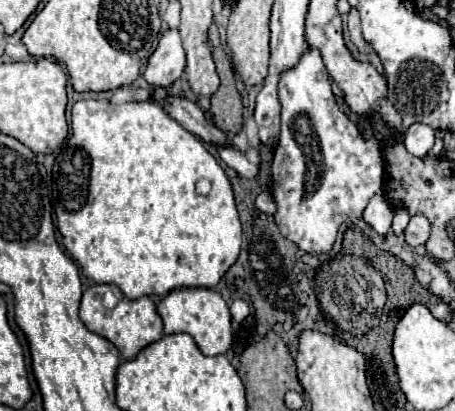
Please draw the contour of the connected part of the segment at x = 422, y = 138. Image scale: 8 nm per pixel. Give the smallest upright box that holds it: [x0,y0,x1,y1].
[403,124,435,156]

